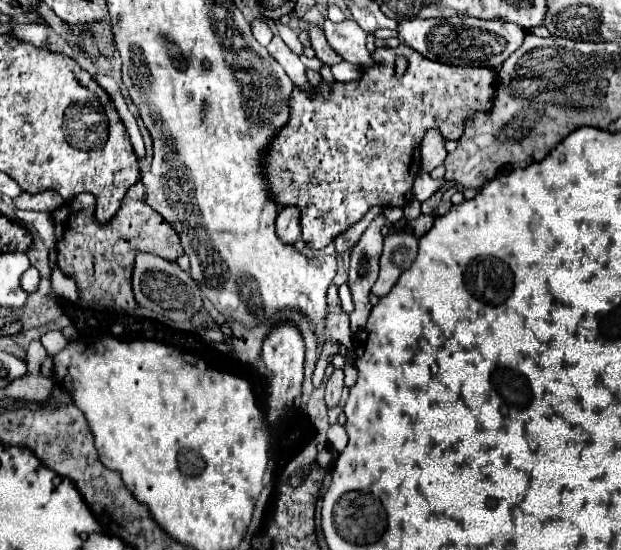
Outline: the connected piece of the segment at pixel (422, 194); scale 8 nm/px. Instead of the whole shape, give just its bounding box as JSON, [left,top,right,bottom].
[413,172,443,202]

